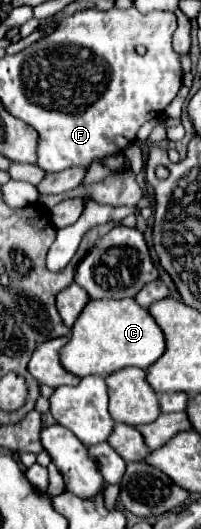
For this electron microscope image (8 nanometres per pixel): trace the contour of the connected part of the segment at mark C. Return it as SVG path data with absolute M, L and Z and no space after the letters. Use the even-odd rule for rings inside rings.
M133 298L89 300L71 328L69 342L59 350L65 370L83 378L89 374L109 376L119 368L151 366L165 350L165 338L151 314L137 306Z

